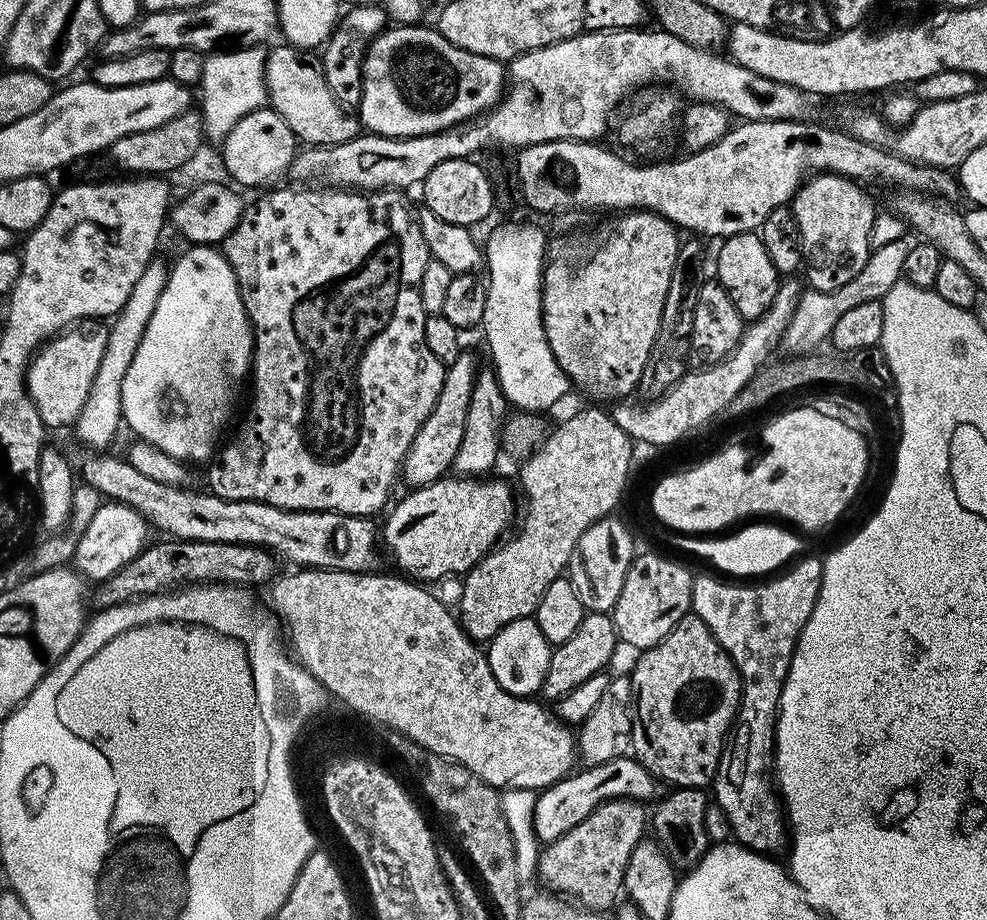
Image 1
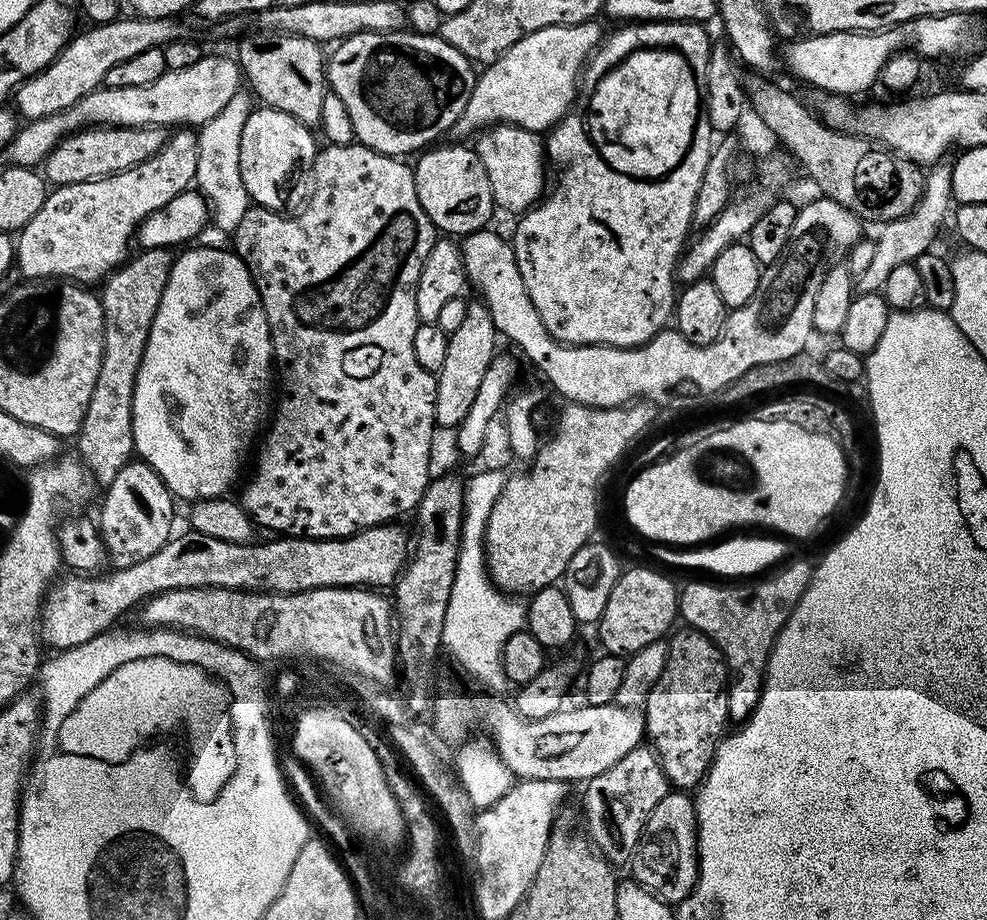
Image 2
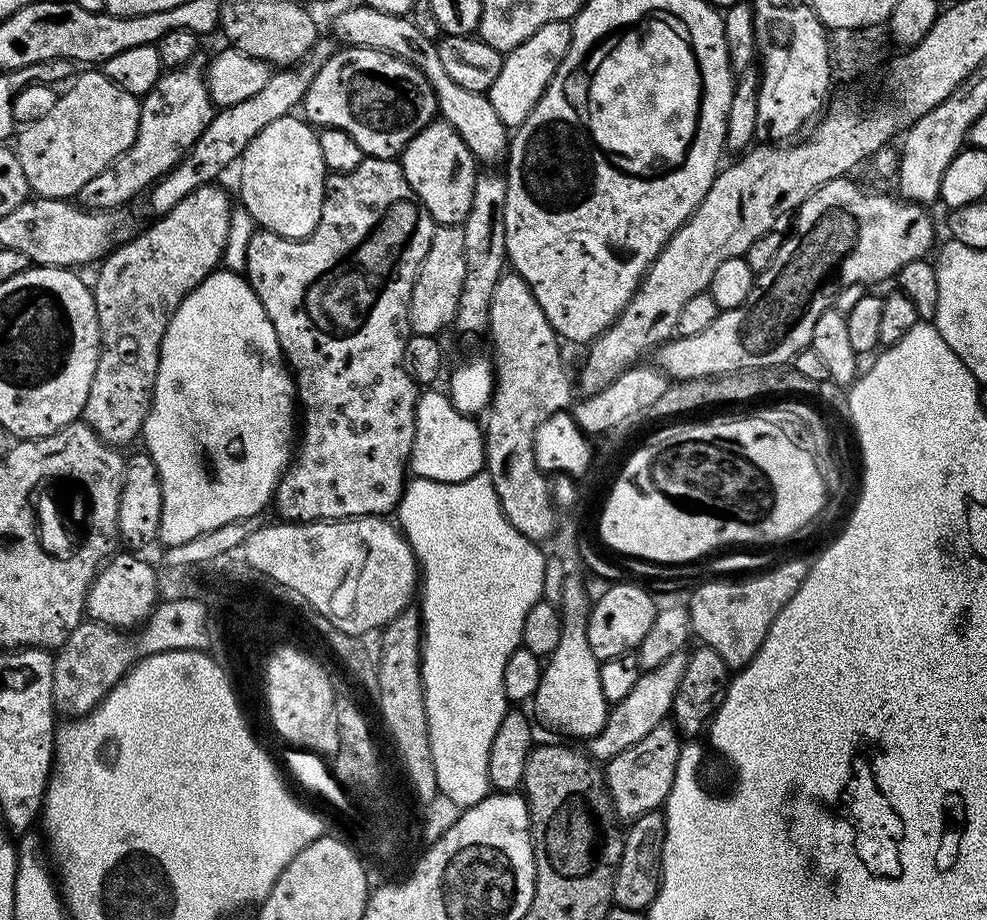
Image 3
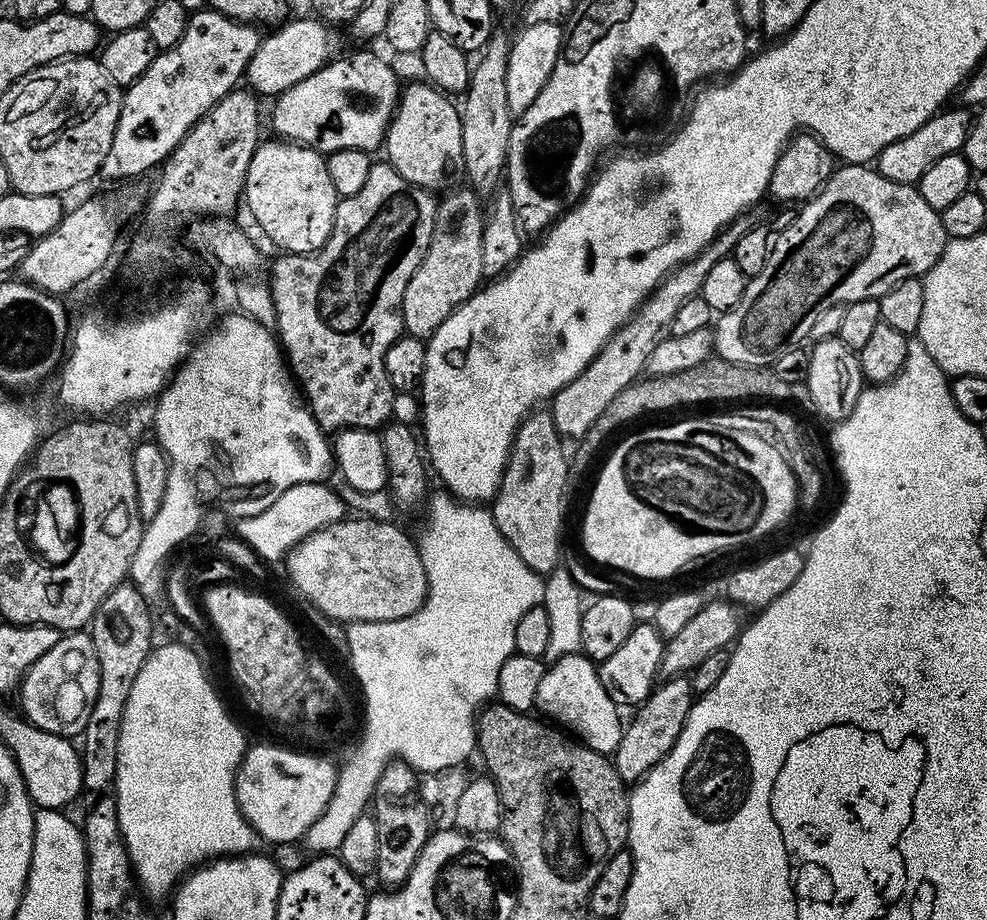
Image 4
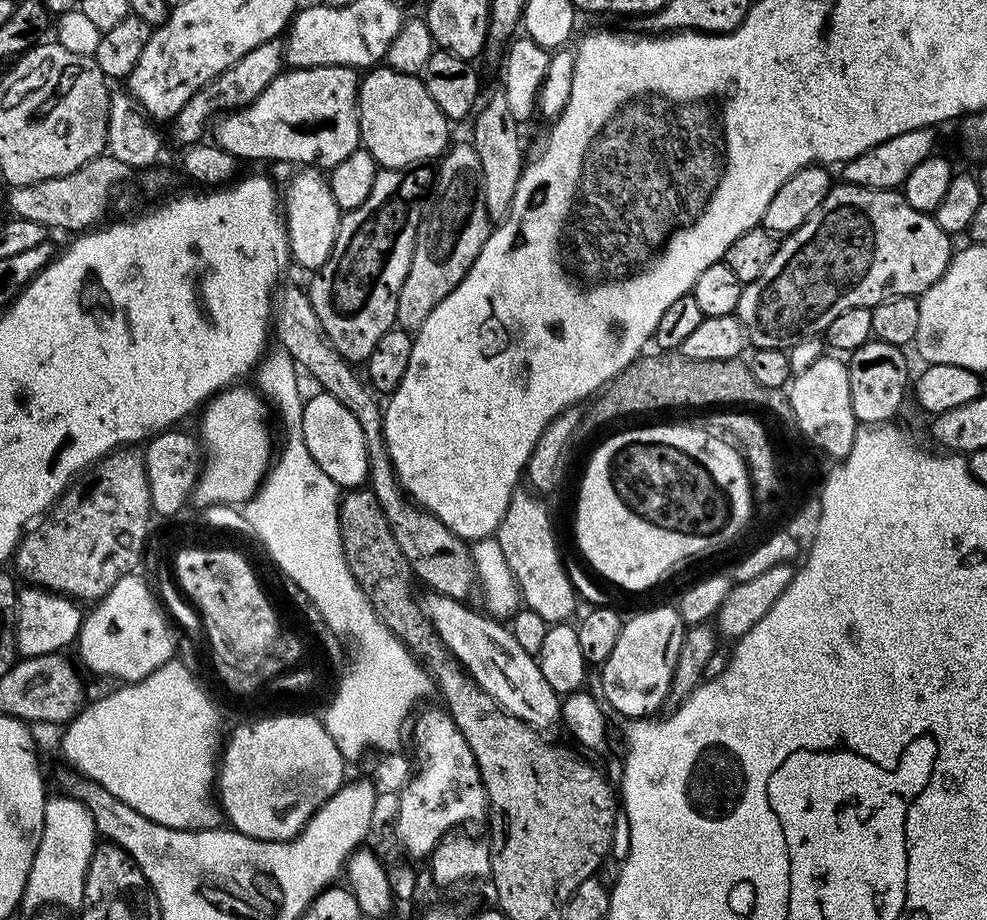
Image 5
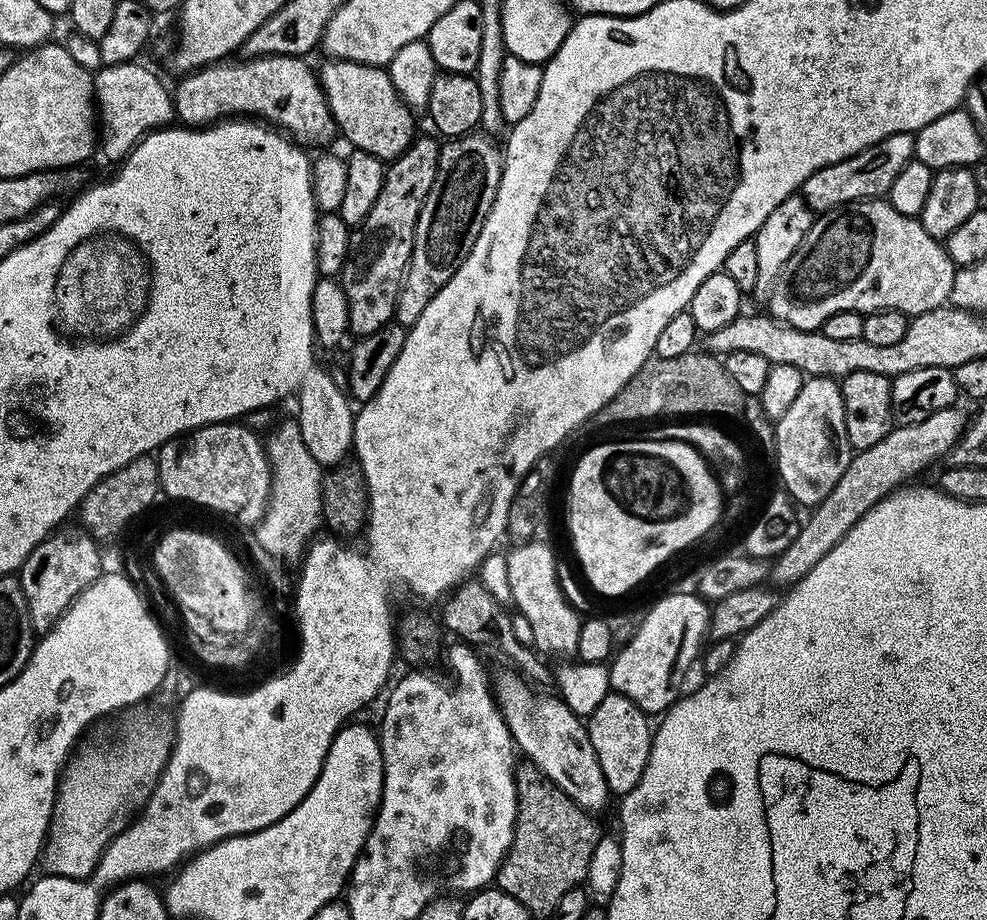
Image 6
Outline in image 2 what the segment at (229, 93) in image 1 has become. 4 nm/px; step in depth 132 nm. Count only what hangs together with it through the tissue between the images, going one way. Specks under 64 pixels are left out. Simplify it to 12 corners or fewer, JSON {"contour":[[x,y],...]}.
{"contour":[[237,92],[197,133],[195,185],[231,234],[252,206],[239,149],[251,97]]}

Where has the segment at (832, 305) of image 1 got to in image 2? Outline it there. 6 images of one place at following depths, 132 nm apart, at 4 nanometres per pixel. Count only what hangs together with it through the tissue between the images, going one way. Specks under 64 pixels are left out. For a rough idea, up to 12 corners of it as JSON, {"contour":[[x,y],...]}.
{"contour":[[952,165],[927,169],[910,214],[874,236],[857,293],[880,292],[898,266],[929,251],[949,219]]}

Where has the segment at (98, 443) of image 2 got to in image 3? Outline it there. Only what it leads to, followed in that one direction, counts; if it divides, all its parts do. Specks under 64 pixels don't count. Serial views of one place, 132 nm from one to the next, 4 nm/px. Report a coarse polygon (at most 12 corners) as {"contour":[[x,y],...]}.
{"contour":[[204,184],[99,261],[82,420],[141,435],[166,326],[221,267],[233,205]]}

